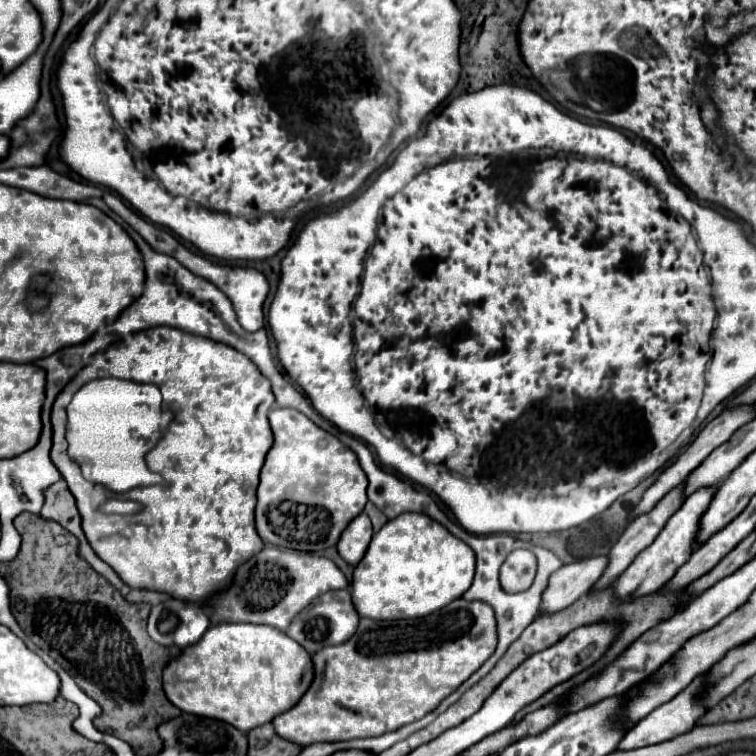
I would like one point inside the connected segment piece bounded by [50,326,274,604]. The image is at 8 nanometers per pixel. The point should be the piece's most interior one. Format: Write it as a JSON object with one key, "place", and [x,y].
{"place":[193,531]}

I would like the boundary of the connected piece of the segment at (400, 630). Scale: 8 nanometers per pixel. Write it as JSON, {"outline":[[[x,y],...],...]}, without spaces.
{"outline":[[[458,598],[456,602],[450,602],[446,608],[422,618],[420,622],[418,620],[394,620],[394,622],[374,622],[370,618],[360,618],[360,624],[358,624],[358,630],[356,634],[340,644],[340,646],[326,646],[322,650],[318,650],[314,656],[312,656],[312,662],[314,662],[314,680],[312,680],[312,686],[310,690],[306,690],[306,694],[300,698],[300,702],[296,706],[292,706],[290,710],[278,714],[272,724],[274,724],[274,730],[280,738],[286,738],[288,742],[294,742],[298,746],[310,746],[310,744],[316,744],[316,742],[342,742],[342,740],[354,740],[354,738],[372,738],[372,736],[380,736],[380,734],[386,734],[388,730],[398,730],[400,726],[406,726],[408,722],[414,722],[414,720],[420,720],[424,714],[432,712],[448,694],[452,694],[462,682],[466,682],[494,652],[496,648],[496,618],[494,618],[494,610],[484,604],[484,602],[466,602],[462,598]]]}

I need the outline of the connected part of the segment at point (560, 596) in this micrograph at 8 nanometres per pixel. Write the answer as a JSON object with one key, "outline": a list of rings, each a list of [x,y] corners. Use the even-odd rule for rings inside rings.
{"outline":[[[606,556],[586,558],[572,564],[564,564],[552,578],[548,578],[548,588],[540,604],[540,614],[556,614],[584,596],[592,584],[600,578],[608,564]]]}

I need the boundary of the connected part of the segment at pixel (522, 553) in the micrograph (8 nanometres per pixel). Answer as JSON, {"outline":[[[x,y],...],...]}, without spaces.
{"outline":[[[514,550],[500,568],[500,586],[508,594],[526,590],[536,574],[536,558],[528,550]]]}

